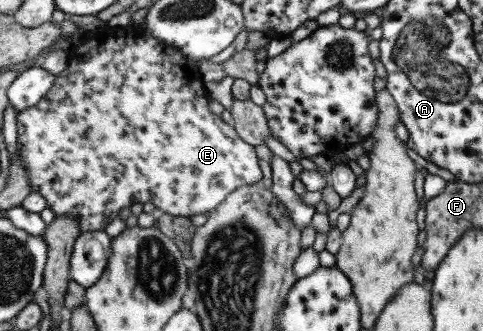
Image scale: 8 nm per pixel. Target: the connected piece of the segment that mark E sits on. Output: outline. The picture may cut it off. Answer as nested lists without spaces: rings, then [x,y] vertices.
[[[117,27],[111,29],[107,42],[99,42],[93,48],[91,62],[89,54],[75,54],[66,60],[66,66],[61,73],[55,76],[52,87],[34,106],[17,113],[16,142],[17,150],[22,156],[27,179],[32,189],[40,194],[46,202],[46,207],[53,211],[55,217],[71,215],[80,228],[80,233],[103,231],[105,225],[115,218],[120,208],[128,207],[132,202],[151,202],[157,213],[163,212],[171,216],[190,217],[194,214],[207,213],[225,200],[236,188],[244,184],[260,182],[262,174],[257,164],[258,158],[250,144],[240,139],[235,129],[229,123],[223,122],[220,115],[211,113],[207,107],[209,99],[203,91],[203,80],[196,67],[192,67],[187,58],[181,56],[167,56],[165,46],[155,38],[141,32],[122,31]]]

